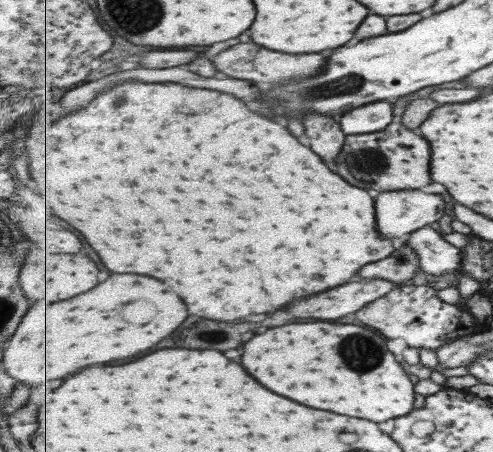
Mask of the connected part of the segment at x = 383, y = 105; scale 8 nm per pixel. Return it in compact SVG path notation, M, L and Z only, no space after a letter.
M391 101L379 102L351 110L341 120L343 130L349 135L368 135L385 130L396 121L394 104Z

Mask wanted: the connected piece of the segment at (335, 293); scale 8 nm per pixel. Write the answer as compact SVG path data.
M369 279L369 282L351 282L343 288L323 292L323 296L299 300L299 304L295 304L295 308L289 308L289 312L297 314L299 318L333 320L339 316L360 312L367 304L390 294L394 288L395 283L389 280Z

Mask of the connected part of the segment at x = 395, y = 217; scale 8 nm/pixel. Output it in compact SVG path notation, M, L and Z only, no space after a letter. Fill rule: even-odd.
M420 189L385 191L377 200L379 228L387 238L418 231L447 214L447 202L443 196L427 194Z

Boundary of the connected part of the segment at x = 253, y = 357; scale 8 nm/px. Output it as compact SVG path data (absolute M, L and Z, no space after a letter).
M311 322L311 324L287 324L281 328L271 328L267 334L259 334L247 342L243 354L243 366L273 392L287 396L299 404L307 404L319 410L339 412L343 416L367 418L371 422L387 422L413 412L415 406L415 386L403 370L381 331L361 328L355 324L331 324L331 322Z

